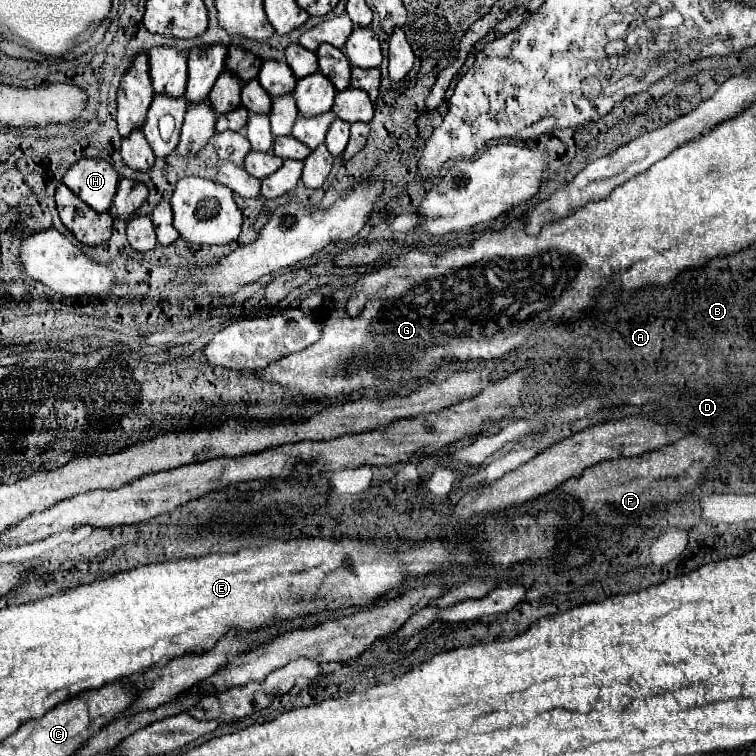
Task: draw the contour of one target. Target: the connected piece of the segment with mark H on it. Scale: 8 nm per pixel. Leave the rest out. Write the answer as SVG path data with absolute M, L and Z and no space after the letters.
M81 159L65 173L63 183L75 195L79 195L83 203L87 203L97 213L103 213L113 203L119 175L103 159Z

